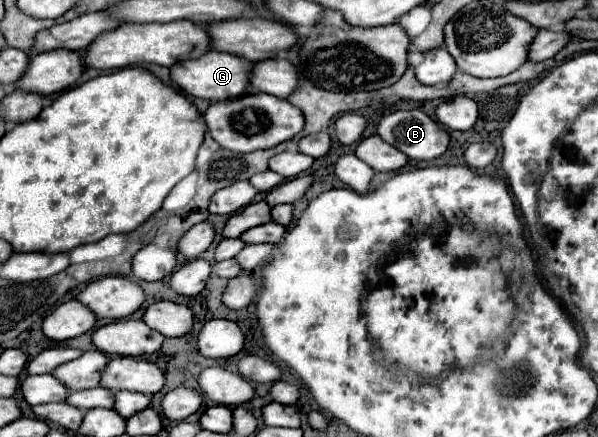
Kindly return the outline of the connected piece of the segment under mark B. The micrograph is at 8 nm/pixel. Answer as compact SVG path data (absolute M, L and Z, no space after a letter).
M412 109L412 111L394 111L390 115L384 115L376 127L376 133L390 143L392 147L396 147L398 151L402 151L404 155L408 155L410 159L416 161L432 161L436 157L440 157L450 143L448 131L436 123L434 119L430 119L426 113L422 113L420 109Z

